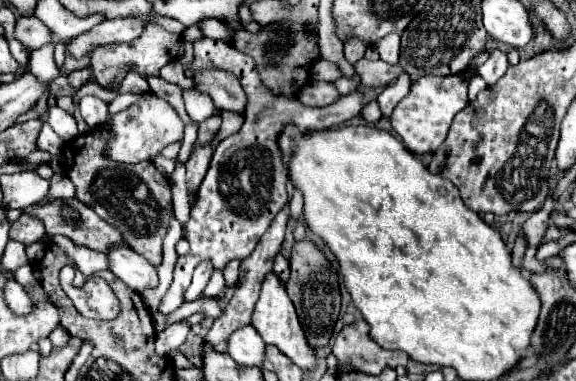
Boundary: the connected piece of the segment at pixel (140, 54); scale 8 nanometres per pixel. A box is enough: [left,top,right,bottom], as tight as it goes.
[90,22,182,88]

